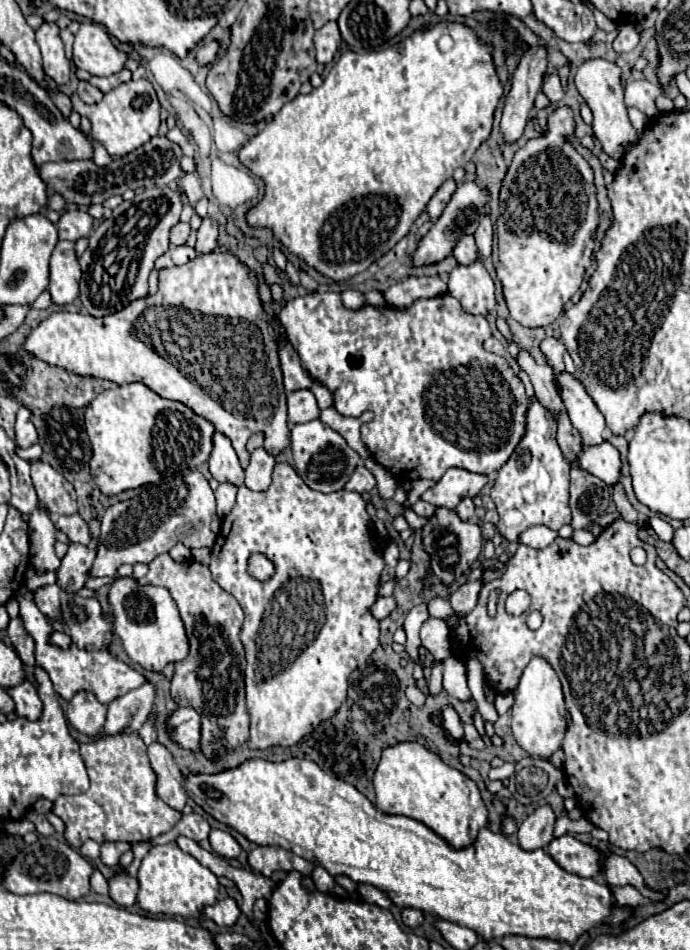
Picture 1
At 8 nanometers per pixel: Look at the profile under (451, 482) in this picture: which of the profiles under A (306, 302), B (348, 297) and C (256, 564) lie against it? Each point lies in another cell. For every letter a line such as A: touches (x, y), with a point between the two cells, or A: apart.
A: touches (465, 470)
B: apart
C: apart

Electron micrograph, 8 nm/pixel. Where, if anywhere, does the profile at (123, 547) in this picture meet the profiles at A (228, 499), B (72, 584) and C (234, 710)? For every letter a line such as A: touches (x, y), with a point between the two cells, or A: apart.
A: touches (216, 503)
B: touches (94, 560)
C: touches (157, 556)

